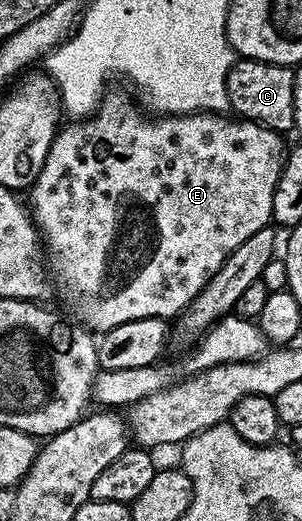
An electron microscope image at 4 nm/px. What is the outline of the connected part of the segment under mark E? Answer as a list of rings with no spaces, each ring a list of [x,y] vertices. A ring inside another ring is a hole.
[[[108,92],[100,100],[99,107],[92,116],[76,120],[71,123],[75,125],[67,125],[64,129],[62,126],[56,132],[53,143],[49,147],[49,155],[43,163],[43,169],[40,170],[39,177],[29,190],[32,201],[30,204],[33,206],[33,220],[45,238],[46,248],[48,245],[52,249],[51,261],[55,264],[59,285],[63,288],[64,295],[71,300],[72,311],[80,317],[76,318],[91,331],[96,331],[95,329],[106,331],[121,323],[129,323],[133,319],[142,317],[171,319],[182,314],[183,310],[191,304],[192,299],[203,290],[207,280],[222,267],[227,256],[237,247],[241,247],[241,243],[245,243],[249,235],[257,235],[257,231],[268,228],[272,224],[273,191],[279,182],[279,172],[283,169],[285,157],[285,148],[283,149],[282,143],[279,142],[280,134],[274,129],[267,128],[266,125],[260,125],[258,121],[242,119],[229,121],[223,117],[225,115],[212,115],[207,111],[190,115],[159,115],[152,119],[140,112],[134,104],[131,106],[121,94],[110,93]],[[123,201],[143,201],[145,208],[155,212],[151,217],[152,222],[147,221],[143,225],[143,262],[139,265],[139,285],[131,281],[131,249],[129,246],[113,246],[111,257],[107,257],[105,250],[99,249],[99,240],[102,239],[103,233],[125,233],[129,239],[134,237],[135,233],[131,230],[130,223],[127,222],[127,205]]]

